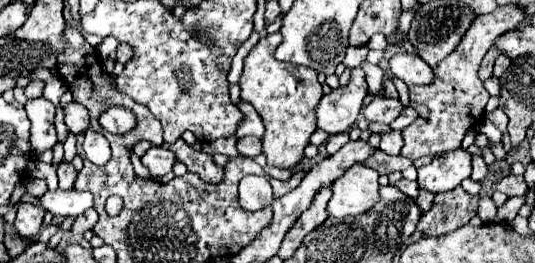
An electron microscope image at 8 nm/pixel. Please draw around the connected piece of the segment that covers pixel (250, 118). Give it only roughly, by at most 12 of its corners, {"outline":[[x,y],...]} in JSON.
{"outline":[[247,101],[237,103],[243,113],[237,137],[265,133],[265,125]]}

